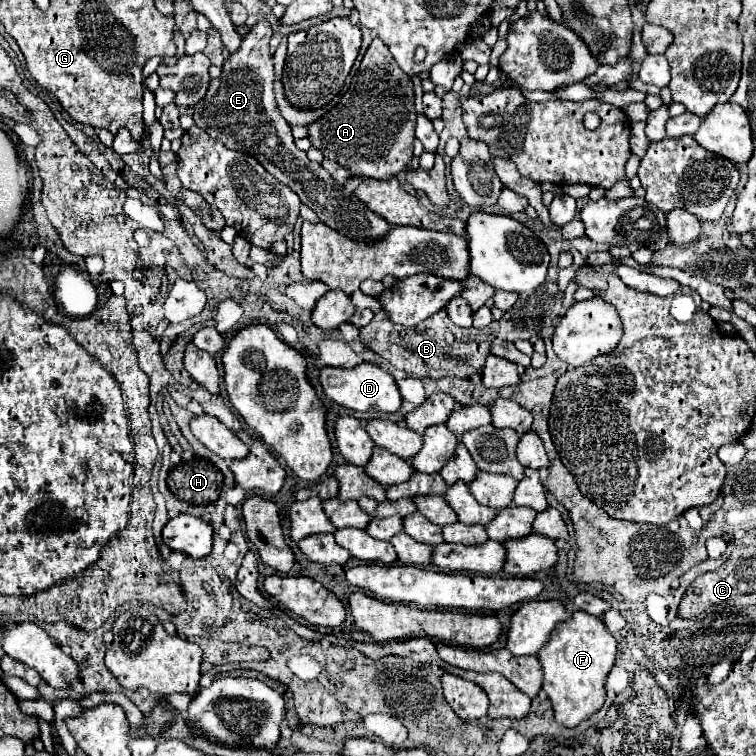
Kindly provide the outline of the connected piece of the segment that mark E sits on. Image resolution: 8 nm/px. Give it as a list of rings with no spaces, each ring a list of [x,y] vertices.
[[[245,36],[239,52],[231,54],[225,62],[221,78],[211,80],[205,98],[193,106],[195,124],[211,138],[223,142],[227,148],[259,158],[259,164],[281,184],[297,192],[301,202],[309,206],[329,228],[357,242],[379,242],[379,238],[383,238],[393,226],[381,216],[373,214],[355,194],[345,192],[341,184],[333,182],[321,164],[309,162],[305,152],[295,148],[291,128],[279,114],[273,94],[269,38],[271,36]]]

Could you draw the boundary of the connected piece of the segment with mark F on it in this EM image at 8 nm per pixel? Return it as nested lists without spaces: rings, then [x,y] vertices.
[[[573,612],[573,616],[565,622],[559,622],[551,634],[551,642],[547,642],[537,658],[541,662],[541,670],[543,670],[543,690],[549,696],[551,704],[553,704],[553,712],[555,712],[555,720],[561,726],[573,728],[577,726],[581,720],[585,720],[587,716],[591,716],[593,712],[597,712],[603,702],[605,702],[605,678],[609,674],[609,670],[615,664],[615,638],[611,634],[607,634],[605,624],[601,618],[591,616],[587,612]]]

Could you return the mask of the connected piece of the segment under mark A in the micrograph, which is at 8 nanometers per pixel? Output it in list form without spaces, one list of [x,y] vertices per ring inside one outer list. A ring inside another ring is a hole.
[[[373,38],[341,102],[307,126],[309,140],[325,158],[345,166],[353,176],[389,180],[405,170],[413,158],[417,118],[413,100],[411,78],[397,66],[385,42]]]

